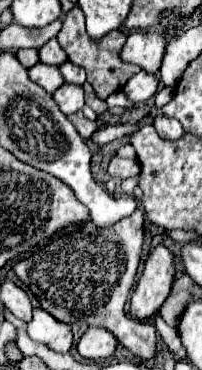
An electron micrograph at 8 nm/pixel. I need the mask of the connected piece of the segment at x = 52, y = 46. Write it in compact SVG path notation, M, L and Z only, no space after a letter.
M53 38L43 48L39 48L39 60L43 64L55 64L55 66L59 66L59 64L63 64L67 60L67 56L65 56L63 48L59 46L59 42Z

